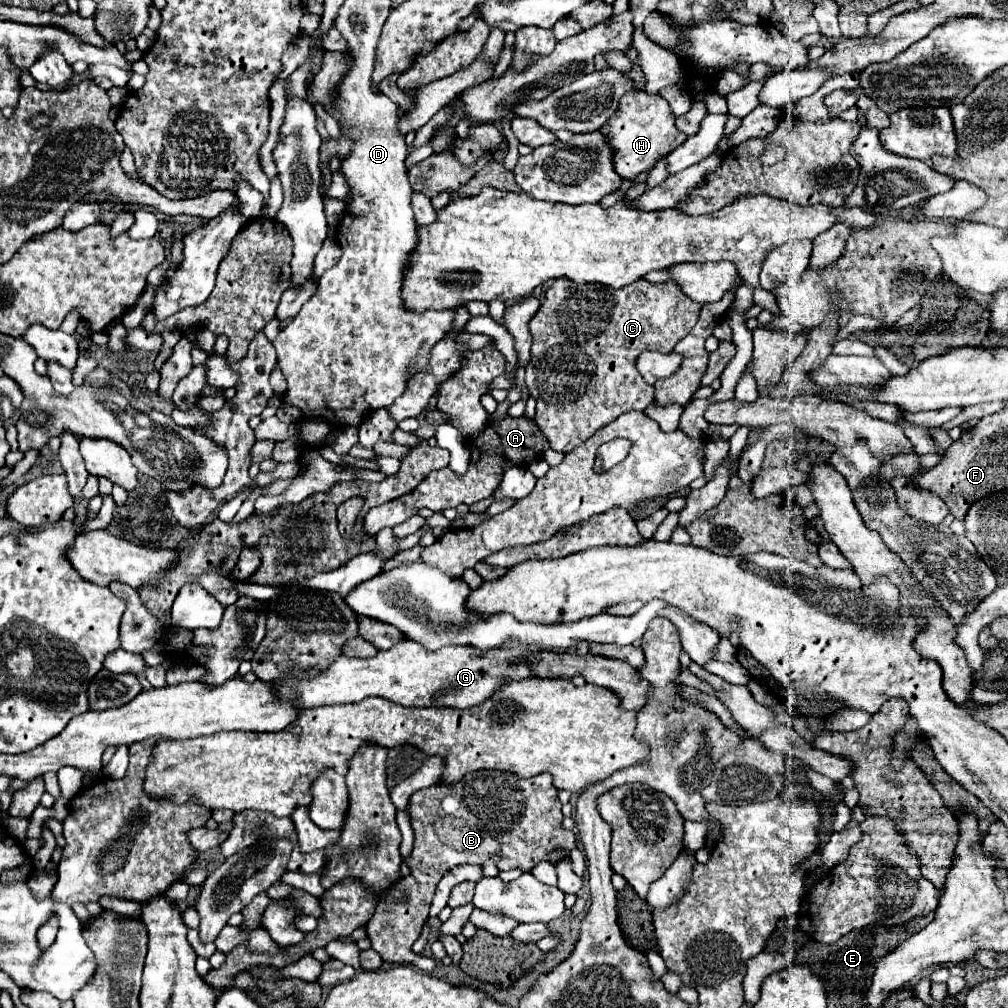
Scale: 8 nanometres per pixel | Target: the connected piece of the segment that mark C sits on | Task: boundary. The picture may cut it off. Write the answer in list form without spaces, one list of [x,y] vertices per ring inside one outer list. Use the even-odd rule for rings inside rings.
[[[558,277],[558,281],[546,289],[544,301],[530,321],[532,359],[526,367],[526,387],[536,399],[534,419],[546,433],[550,447],[568,453],[620,413],[630,409],[644,411],[654,399],[654,387],[648,385],[636,369],[638,353],[670,353],[696,325],[700,307],[702,305],[686,297],[674,281],[650,283],[642,279],[634,281],[634,285],[626,285],[626,289],[610,289],[610,285],[574,285],[574,281],[566,281],[566,277]]]

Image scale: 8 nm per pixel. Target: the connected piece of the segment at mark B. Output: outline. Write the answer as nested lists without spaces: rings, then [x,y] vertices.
[[[474,771],[466,773],[458,783],[438,783],[426,789],[416,791],[410,797],[410,819],[414,829],[414,849],[404,859],[404,863],[410,867],[410,875],[404,877],[404,881],[398,881],[394,885],[398,891],[406,893],[406,899],[398,901],[396,897],[386,895],[378,901],[376,913],[366,925],[368,939],[372,941],[372,949],[380,953],[380,957],[386,963],[407,963],[417,968],[431,972],[436,967],[436,961],[425,956],[418,956],[412,951],[412,943],[418,939],[424,921],[429,918],[429,909],[432,903],[432,895],[436,891],[438,881],[456,865],[474,863],[482,865],[492,857],[492,853],[500,853],[498,869],[522,869],[532,871],[542,859],[550,863],[558,863],[560,859],[566,859],[570,851],[576,847],[576,835],[562,827],[562,803],[558,801],[558,791],[552,785],[550,773],[542,773],[530,779],[520,779],[512,773],[502,771]]]

